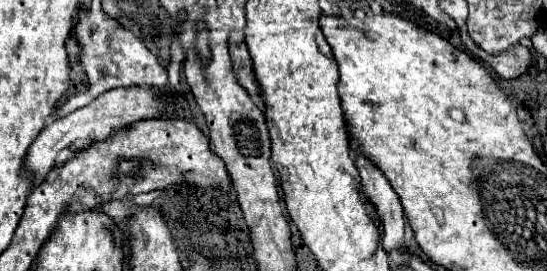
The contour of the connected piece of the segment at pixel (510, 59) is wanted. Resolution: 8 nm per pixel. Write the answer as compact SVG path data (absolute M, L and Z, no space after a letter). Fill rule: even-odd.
M523 45L509 47L501 55L485 55L485 51L477 51L481 59L485 59L503 79L517 79L527 71L527 63L531 59L531 51Z

